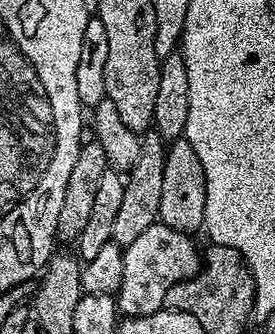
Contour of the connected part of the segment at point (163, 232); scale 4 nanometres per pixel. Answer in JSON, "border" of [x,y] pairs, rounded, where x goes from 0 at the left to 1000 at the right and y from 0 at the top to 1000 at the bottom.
{"border":[[[578,659],[556,665],[476,731],[451,740],[447,850],[422,874],[429,931],[455,952],[535,946],[589,925],[615,865],[665,838],[713,826],[738,781],[705,716],[636,683],[607,683]]]}

